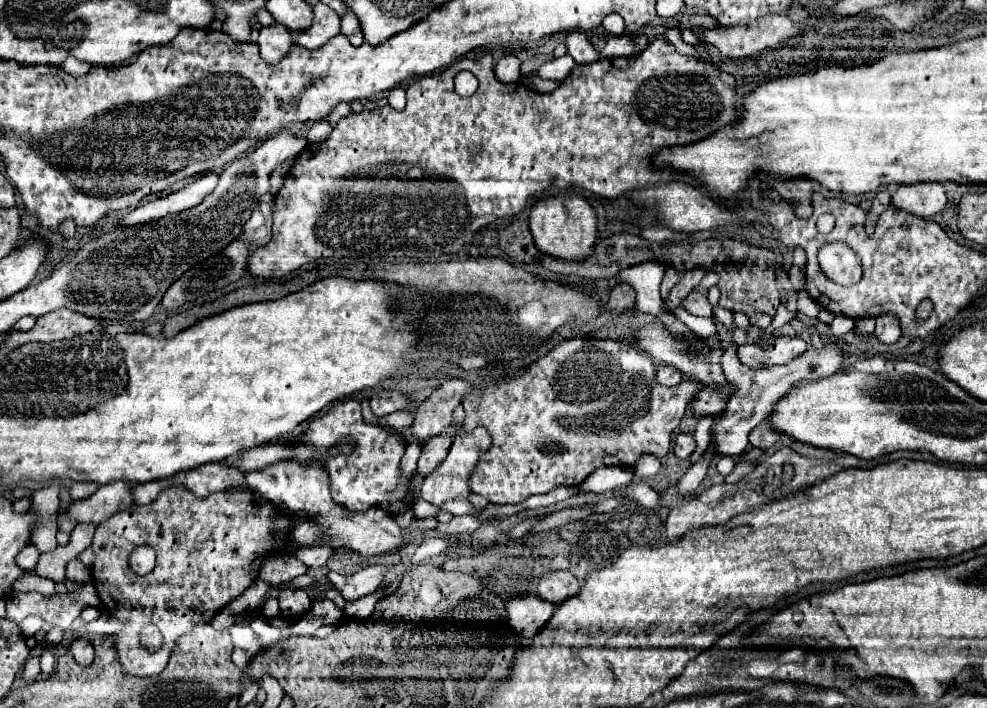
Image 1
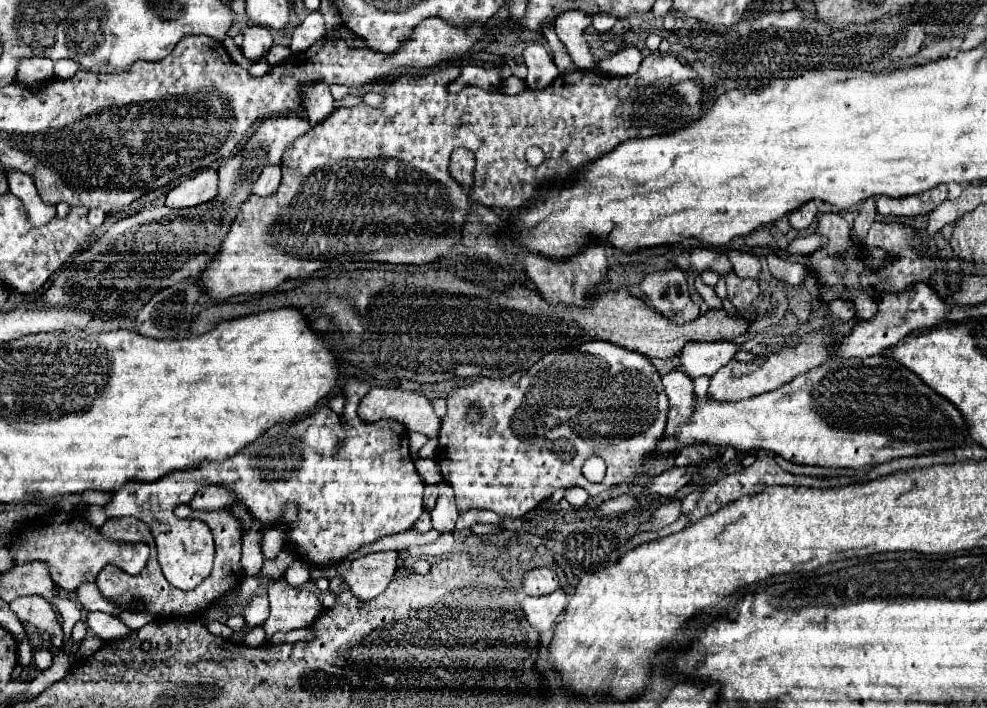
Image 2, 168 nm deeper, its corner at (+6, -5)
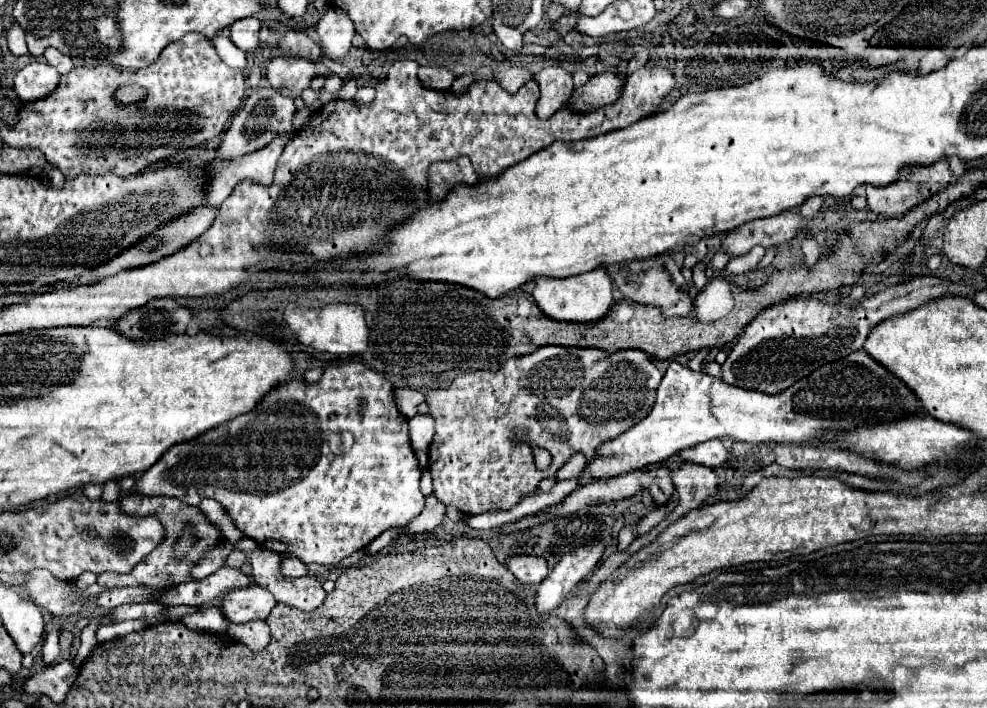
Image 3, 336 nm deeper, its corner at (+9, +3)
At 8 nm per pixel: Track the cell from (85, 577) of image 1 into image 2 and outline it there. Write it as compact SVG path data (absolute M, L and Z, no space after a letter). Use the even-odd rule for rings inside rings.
M81 583L77 587L77 597L79 597L81 605L87 611L103 611L103 613L111 613L111 615L119 615L121 613L121 609L113 601L109 601L109 599L105 599L101 595L101 591L97 589L95 583Z

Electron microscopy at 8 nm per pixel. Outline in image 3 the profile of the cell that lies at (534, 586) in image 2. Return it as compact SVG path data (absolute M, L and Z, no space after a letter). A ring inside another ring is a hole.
M512 555L504 563L518 579L526 585L540 585L548 575L548 565L542 557L532 555Z

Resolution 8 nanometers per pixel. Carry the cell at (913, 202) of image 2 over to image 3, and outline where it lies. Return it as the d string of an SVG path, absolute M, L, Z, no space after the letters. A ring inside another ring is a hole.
M948 161L934 163L940 169L908 171L904 179L896 179L888 187L866 187L868 209L880 217L900 217L912 207L924 203L952 181Z

